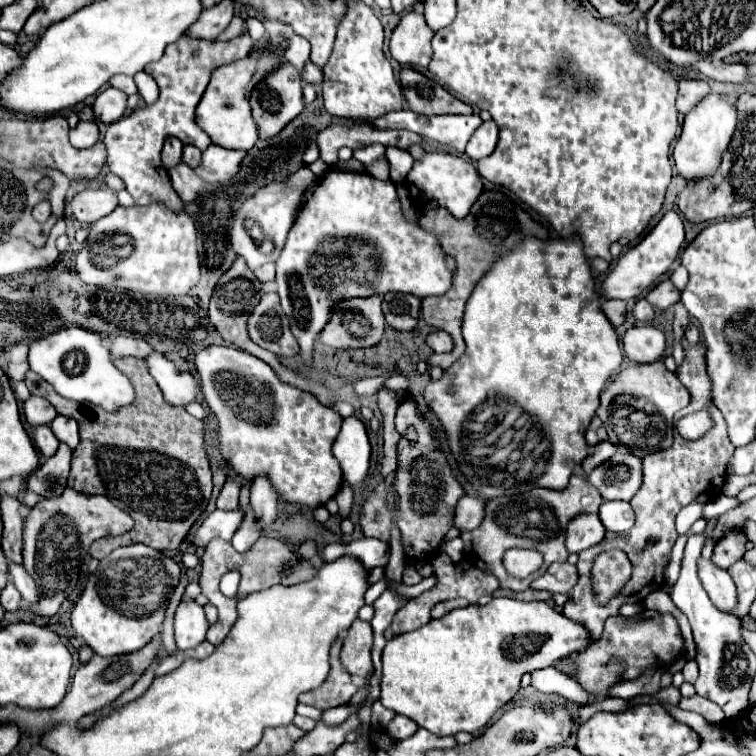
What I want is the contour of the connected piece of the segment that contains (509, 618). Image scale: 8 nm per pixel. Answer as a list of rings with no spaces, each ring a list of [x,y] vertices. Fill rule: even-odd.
[[[492,599],[486,605],[468,605],[462,609],[452,609],[440,619],[428,621],[422,629],[408,631],[386,643],[382,651],[382,693],[380,701],[384,707],[396,711],[398,715],[410,717],[418,727],[428,729],[434,735],[456,735],[458,731],[476,733],[490,717],[506,705],[520,689],[520,679],[524,673],[544,669],[568,655],[580,653],[588,647],[588,631],[558,613],[544,601],[516,601],[516,599]]]

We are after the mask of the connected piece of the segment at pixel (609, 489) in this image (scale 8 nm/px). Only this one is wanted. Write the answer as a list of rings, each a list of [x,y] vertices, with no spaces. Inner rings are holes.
[[[616,453],[586,477],[604,499],[630,501],[642,485],[642,461],[630,453]]]

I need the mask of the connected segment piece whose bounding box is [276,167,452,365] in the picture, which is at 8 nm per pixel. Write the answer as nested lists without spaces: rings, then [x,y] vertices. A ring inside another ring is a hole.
[[[328,167],[304,193],[296,221],[288,233],[288,241],[276,261],[276,285],[282,311],[300,345],[300,355],[306,365],[312,365],[314,341],[330,321],[330,313],[340,301],[384,295],[388,291],[410,293],[420,299],[428,295],[444,295],[452,285],[452,271],[438,237],[404,217],[396,185],[390,179],[378,181],[368,173]]]

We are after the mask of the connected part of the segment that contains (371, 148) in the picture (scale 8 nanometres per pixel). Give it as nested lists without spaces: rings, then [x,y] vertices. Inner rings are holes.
[[[376,143],[376,145],[368,145],[368,147],[364,147],[364,149],[356,149],[352,157],[354,157],[356,161],[360,161],[362,165],[370,165],[370,163],[374,163],[378,157],[382,157],[382,155],[384,155],[384,145]]]

